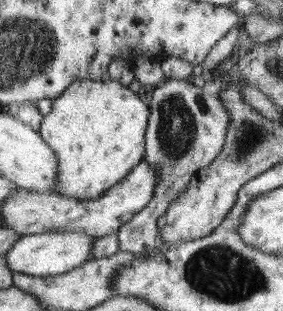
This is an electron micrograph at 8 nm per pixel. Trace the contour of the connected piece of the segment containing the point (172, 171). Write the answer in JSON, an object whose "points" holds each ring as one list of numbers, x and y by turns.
{"points":[[168,80,149,95,146,160,158,170,158,181,149,205,117,232,119,252,133,255,148,254,158,247,158,218,166,215,168,205,188,187,190,178,220,153,230,123,230,112,220,102,220,93,204,90,191,80]]}

